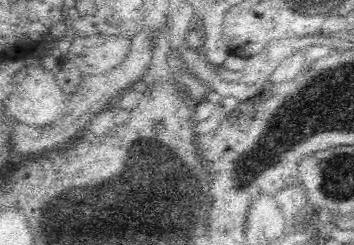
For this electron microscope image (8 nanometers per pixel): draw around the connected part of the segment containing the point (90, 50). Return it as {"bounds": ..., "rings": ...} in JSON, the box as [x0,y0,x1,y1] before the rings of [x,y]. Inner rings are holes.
{"bounds":[66,34,131,76],"rings":[[[77,34],[71,40],[66,57],[78,67],[82,76],[102,75],[126,58],[130,52],[131,39],[124,35]]]}

